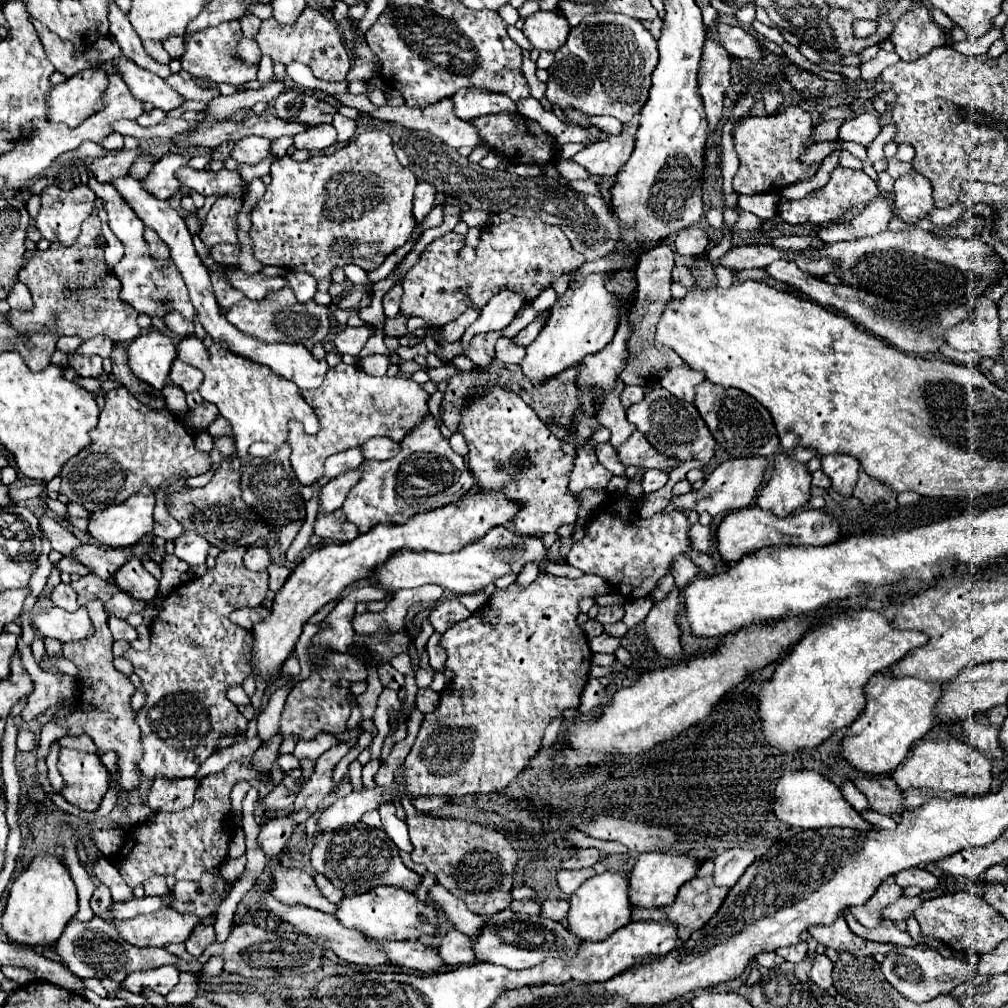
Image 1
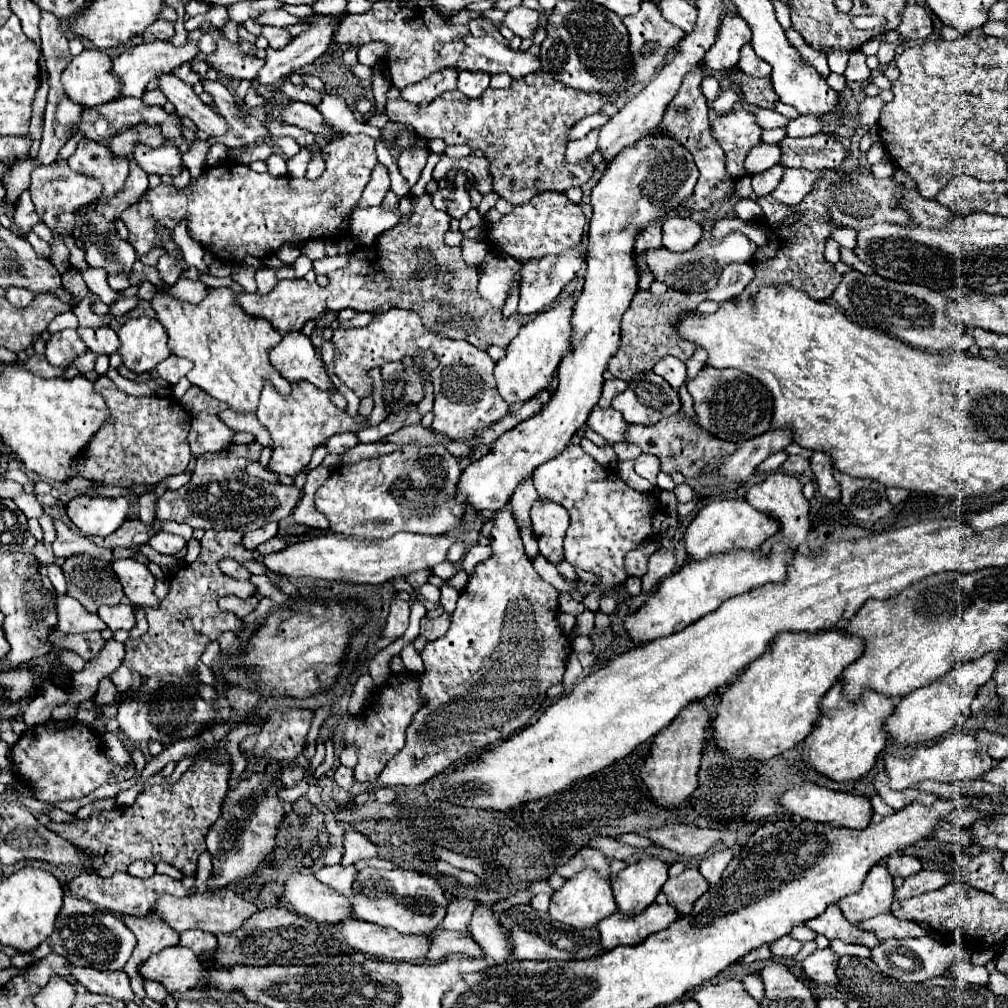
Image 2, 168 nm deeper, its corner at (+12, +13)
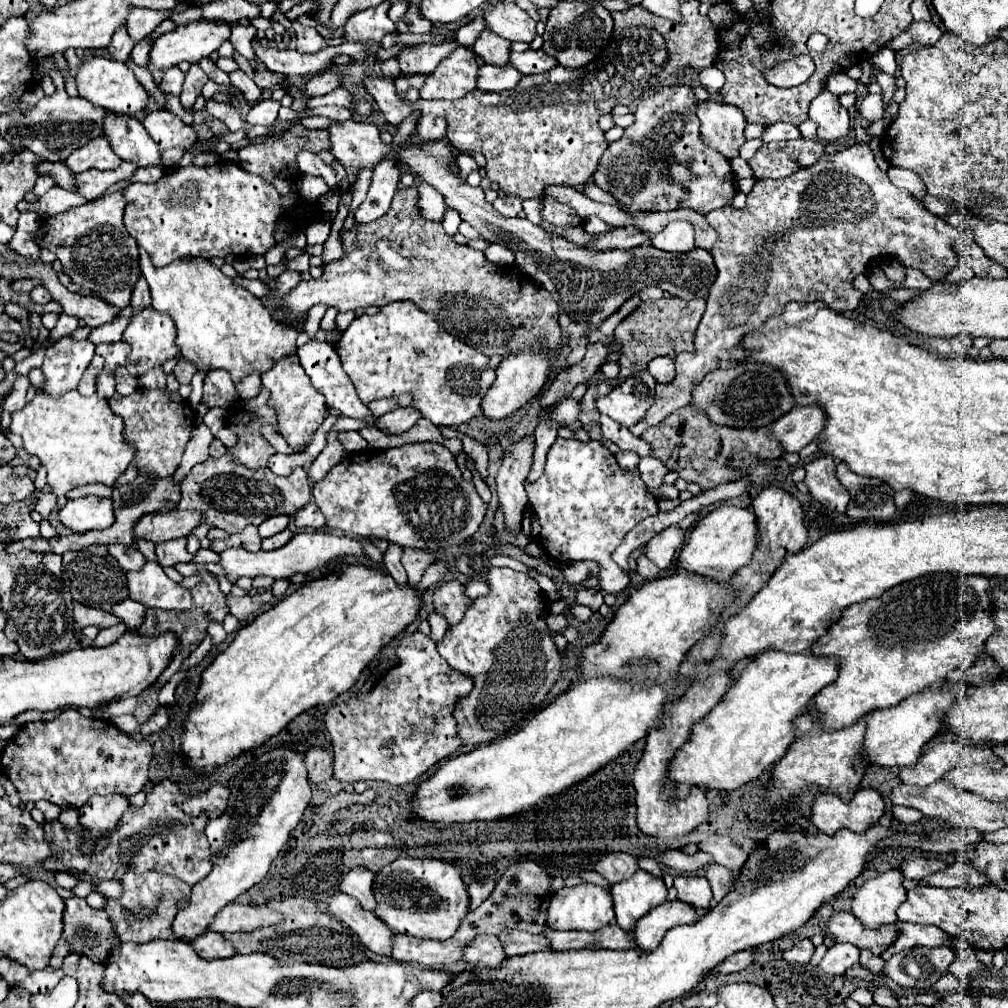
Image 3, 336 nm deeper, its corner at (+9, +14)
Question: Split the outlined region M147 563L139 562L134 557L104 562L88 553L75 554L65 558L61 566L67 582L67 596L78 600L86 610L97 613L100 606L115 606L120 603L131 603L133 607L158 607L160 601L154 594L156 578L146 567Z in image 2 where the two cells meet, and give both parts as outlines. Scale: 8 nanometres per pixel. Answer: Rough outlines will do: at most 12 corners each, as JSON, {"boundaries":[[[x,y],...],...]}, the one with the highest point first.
{"boundaries":[[[88,553],[61,566],[67,596],[86,610],[125,601],[111,568]],[[134,557],[111,563],[133,607],[158,607],[157,579]]]}

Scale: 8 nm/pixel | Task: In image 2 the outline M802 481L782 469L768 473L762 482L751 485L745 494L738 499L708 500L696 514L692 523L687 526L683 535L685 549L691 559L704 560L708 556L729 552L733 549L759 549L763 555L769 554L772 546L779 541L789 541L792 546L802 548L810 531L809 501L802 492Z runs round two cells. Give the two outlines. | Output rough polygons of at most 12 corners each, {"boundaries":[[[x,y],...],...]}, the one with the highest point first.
{"boundaries":[[[782,469],[745,494],[750,506],[780,522],[760,545],[802,548],[810,531],[802,481]],[[743,496],[710,499],[687,526],[691,559],[759,549],[780,522]]]}

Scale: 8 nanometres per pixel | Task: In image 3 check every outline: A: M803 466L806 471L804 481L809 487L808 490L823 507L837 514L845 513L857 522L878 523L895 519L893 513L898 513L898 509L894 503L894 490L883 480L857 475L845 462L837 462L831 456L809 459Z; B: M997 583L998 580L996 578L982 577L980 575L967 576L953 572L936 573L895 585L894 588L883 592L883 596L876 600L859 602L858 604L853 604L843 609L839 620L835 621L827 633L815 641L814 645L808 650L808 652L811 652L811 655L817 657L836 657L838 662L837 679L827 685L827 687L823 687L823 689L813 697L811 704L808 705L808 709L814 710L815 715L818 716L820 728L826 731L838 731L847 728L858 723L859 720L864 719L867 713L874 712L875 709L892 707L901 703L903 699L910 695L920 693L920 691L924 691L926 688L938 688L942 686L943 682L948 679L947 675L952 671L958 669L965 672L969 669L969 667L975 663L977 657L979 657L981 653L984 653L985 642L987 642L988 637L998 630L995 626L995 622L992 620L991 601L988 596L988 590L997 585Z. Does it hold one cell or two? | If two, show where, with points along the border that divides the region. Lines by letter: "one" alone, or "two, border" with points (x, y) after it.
A: two, border (837, 462), (835, 464), (836, 478), (849, 493), (846, 513)
B: one

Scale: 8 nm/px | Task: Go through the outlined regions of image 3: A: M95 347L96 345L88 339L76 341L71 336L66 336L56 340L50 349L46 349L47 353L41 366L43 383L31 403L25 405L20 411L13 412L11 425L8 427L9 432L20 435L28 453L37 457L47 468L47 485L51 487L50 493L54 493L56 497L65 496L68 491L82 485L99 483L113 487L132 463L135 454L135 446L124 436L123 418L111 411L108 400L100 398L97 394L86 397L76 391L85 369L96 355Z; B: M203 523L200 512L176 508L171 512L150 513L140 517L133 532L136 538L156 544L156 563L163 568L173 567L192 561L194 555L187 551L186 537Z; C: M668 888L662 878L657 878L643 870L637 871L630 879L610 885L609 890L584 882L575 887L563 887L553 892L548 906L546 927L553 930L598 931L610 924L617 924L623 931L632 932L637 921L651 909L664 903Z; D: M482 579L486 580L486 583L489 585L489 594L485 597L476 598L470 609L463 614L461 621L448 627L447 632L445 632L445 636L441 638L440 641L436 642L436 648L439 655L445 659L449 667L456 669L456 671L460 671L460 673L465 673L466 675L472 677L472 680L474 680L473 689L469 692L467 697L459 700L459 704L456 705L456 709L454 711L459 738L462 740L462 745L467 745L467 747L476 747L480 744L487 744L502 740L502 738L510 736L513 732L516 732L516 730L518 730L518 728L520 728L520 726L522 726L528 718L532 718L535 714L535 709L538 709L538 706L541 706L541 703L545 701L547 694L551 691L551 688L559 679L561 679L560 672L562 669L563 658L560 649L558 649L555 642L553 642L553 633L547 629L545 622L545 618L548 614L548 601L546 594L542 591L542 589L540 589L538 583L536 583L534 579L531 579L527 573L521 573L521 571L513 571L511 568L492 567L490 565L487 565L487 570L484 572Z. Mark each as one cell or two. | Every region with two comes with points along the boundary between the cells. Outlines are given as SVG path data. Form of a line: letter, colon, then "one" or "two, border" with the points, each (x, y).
A: two, border (38, 390), (53, 397), (59, 396), (68, 390), (75, 390)
B: two, border (185, 538), (164, 540), (156, 544)
C: two, border (609, 890), (608, 893), (612, 900), (616, 923)
D: one

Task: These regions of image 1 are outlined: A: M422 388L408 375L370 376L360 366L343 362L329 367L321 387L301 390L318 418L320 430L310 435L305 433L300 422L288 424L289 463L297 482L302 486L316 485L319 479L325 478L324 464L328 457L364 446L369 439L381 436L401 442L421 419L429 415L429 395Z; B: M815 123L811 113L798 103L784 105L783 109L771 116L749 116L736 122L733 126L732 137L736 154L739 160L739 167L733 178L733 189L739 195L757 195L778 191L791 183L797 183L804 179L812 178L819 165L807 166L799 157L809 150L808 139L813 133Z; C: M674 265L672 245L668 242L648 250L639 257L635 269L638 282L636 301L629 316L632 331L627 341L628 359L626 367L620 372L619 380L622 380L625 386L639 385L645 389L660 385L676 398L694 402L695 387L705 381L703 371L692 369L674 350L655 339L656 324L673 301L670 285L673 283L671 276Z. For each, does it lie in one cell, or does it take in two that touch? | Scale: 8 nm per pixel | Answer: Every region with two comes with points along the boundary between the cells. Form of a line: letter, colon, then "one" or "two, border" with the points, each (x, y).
A: one
B: one
C: two, border (686, 364), (675, 365), (670, 368), (658, 381), (659, 384)

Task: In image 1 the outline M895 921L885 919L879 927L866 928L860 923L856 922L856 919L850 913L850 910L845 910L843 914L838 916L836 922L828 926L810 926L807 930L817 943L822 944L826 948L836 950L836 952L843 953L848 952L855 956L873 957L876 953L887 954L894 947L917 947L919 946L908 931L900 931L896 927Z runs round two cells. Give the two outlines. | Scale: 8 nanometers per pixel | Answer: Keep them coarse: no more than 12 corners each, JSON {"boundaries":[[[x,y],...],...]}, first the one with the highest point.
{"boundaries":[[[850,910],[843,914],[848,927],[861,939],[919,946],[908,931],[885,919],[879,927],[866,928],[856,922]],[[844,914],[828,926],[807,930],[817,943],[836,952],[873,957],[896,945],[861,939]]]}

